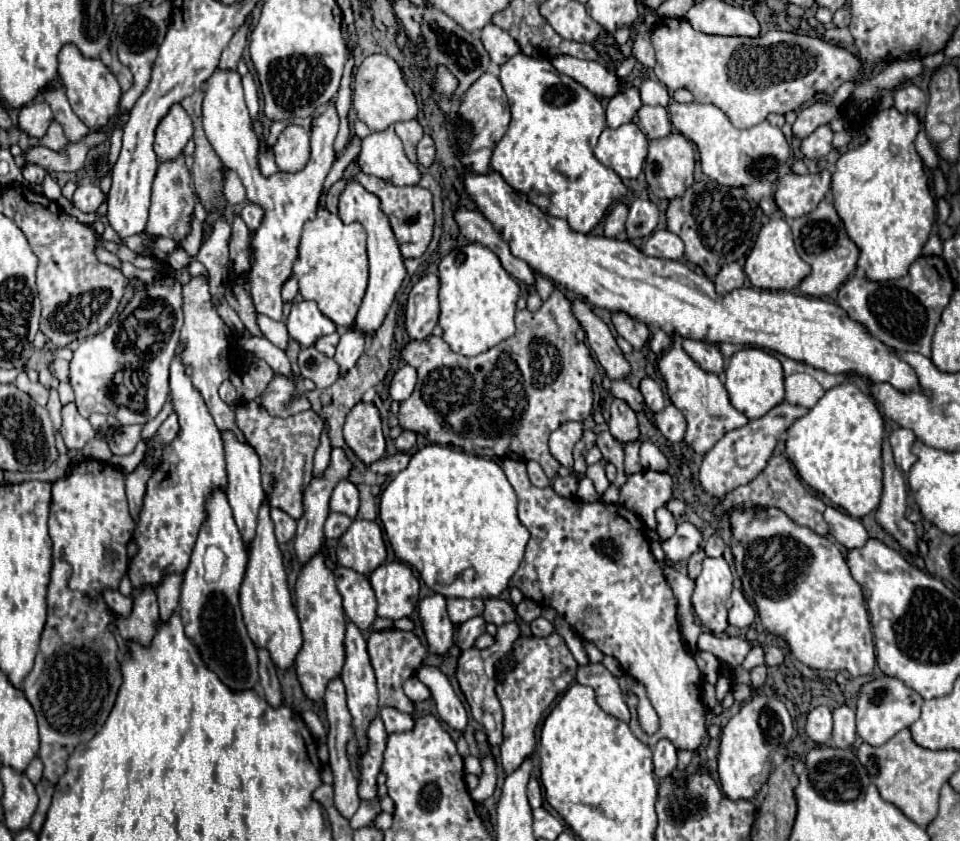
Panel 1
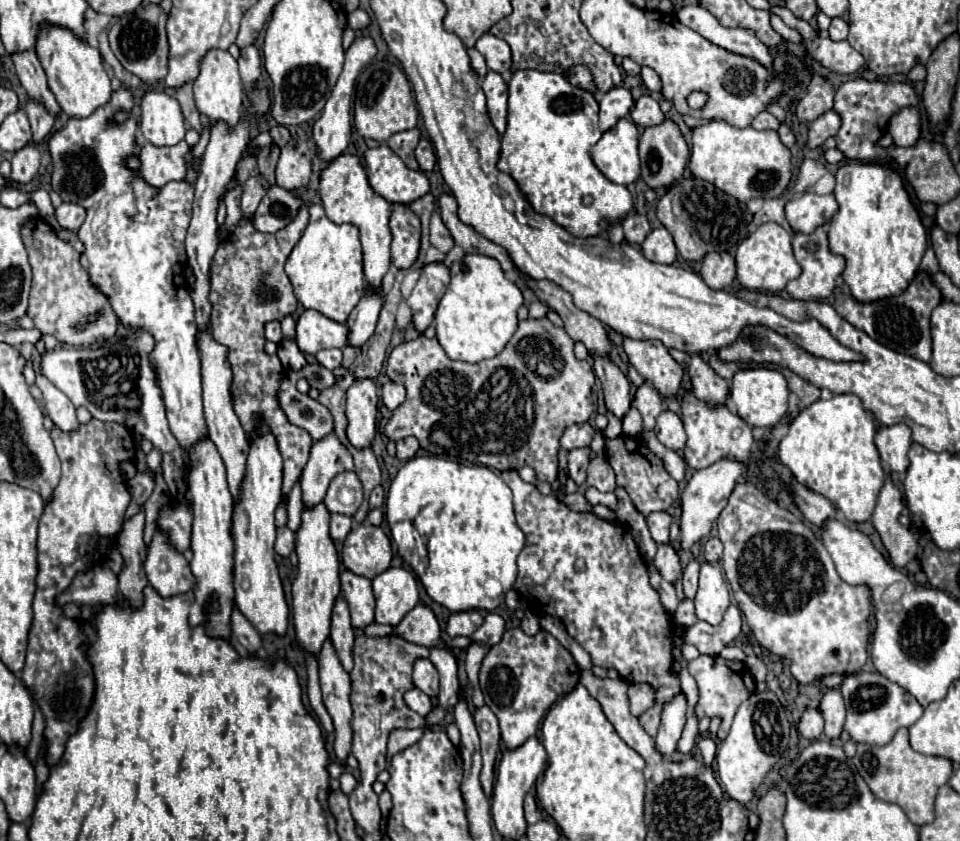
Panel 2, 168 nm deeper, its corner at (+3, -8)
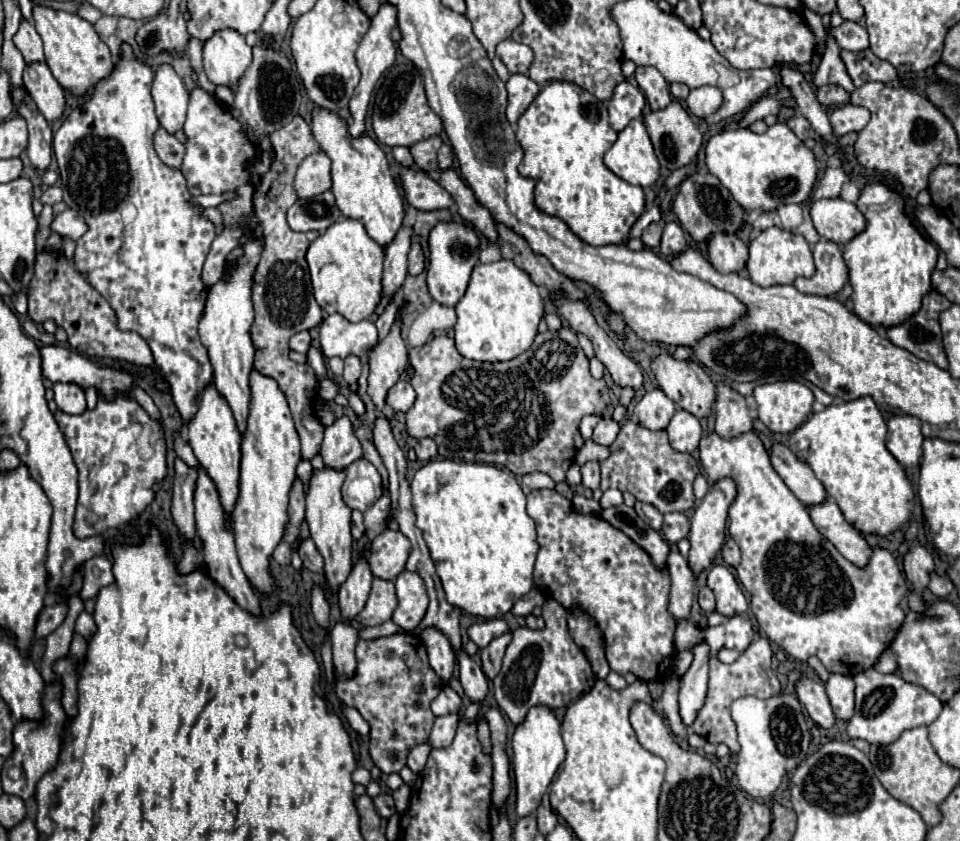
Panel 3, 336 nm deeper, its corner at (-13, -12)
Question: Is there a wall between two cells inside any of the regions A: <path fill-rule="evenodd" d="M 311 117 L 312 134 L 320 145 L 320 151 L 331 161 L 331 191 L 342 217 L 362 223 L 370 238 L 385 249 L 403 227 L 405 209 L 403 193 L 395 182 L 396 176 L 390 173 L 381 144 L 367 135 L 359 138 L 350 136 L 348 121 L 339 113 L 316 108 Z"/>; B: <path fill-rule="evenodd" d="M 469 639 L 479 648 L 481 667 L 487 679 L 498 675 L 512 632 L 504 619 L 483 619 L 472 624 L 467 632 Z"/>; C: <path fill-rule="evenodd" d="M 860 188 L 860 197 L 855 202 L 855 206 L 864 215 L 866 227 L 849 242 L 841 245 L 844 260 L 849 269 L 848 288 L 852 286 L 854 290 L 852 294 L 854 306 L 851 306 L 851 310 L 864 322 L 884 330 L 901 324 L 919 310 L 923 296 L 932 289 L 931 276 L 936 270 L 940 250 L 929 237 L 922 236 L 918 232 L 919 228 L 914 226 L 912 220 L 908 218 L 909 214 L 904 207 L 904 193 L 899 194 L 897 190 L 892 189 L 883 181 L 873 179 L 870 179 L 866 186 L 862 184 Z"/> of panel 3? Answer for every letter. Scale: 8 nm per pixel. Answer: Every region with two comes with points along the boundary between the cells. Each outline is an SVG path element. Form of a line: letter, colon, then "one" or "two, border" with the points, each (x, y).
A: one
B: two, border (509, 631), (497, 635), (479, 649)
C: one

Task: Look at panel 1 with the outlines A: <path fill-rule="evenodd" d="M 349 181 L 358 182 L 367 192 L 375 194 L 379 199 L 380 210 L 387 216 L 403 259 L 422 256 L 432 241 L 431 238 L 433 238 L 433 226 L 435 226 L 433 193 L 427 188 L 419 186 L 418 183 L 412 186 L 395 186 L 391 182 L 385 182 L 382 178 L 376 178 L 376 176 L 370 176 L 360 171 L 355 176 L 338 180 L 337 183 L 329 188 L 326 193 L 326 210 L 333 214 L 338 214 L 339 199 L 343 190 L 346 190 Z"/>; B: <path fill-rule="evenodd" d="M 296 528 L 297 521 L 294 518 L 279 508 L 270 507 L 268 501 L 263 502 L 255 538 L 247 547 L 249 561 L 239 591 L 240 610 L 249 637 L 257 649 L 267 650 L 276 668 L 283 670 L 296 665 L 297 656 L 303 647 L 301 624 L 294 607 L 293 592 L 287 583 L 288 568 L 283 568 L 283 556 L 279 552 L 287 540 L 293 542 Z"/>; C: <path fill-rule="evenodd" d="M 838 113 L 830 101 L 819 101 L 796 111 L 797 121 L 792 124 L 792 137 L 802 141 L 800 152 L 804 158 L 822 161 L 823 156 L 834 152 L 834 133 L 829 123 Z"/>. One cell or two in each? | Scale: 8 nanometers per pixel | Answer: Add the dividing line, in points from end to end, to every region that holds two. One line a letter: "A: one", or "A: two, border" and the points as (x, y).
A: one
B: two, border (270, 507), (269, 516), (273, 524), (273, 532), (277, 543), (281, 547)
C: two, border (828, 125), (820, 125), (802, 141)

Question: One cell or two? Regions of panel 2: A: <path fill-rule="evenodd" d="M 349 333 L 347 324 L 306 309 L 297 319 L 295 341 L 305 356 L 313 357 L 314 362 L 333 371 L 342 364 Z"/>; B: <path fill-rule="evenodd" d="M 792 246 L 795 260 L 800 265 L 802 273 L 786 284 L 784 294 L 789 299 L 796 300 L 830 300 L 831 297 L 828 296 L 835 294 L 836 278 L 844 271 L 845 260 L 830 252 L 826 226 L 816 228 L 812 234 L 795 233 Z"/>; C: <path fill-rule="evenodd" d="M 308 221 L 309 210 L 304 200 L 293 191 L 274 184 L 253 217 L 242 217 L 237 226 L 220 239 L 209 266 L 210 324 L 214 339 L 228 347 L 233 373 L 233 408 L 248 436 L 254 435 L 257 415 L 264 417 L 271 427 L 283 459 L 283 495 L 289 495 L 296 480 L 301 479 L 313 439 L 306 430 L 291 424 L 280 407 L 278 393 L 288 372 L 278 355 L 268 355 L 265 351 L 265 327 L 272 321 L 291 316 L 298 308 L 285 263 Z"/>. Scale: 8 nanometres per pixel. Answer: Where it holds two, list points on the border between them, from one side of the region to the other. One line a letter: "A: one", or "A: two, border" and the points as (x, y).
A: two, border (342, 349), (323, 348), (313, 357)
B: one
C: two, border (304, 207), (295, 215), (290, 223), (272, 232), (257, 229), (251, 220), (252, 217)

